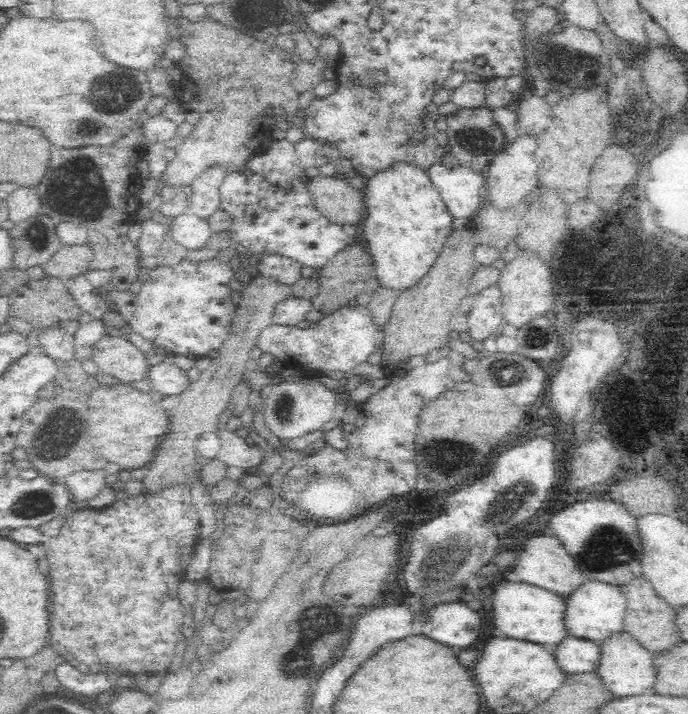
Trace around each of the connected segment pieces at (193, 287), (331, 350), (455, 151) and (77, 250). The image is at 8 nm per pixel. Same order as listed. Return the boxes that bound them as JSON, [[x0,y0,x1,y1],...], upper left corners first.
[[128,258,237,357],[256,304,380,374],[447,107,506,173],[43,245,98,279]]

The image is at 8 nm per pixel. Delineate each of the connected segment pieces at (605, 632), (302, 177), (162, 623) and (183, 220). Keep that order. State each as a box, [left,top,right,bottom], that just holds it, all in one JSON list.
[[562,580,624,643],[218,140,362,272],[42,483,199,672],[168,212,213,251]]

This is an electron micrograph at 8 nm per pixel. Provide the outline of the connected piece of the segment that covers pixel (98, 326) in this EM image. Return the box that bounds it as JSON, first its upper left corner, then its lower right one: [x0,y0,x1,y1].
[74,311,107,361]

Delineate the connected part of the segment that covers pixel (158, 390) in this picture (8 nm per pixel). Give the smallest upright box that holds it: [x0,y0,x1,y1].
[148,358,192,396]

